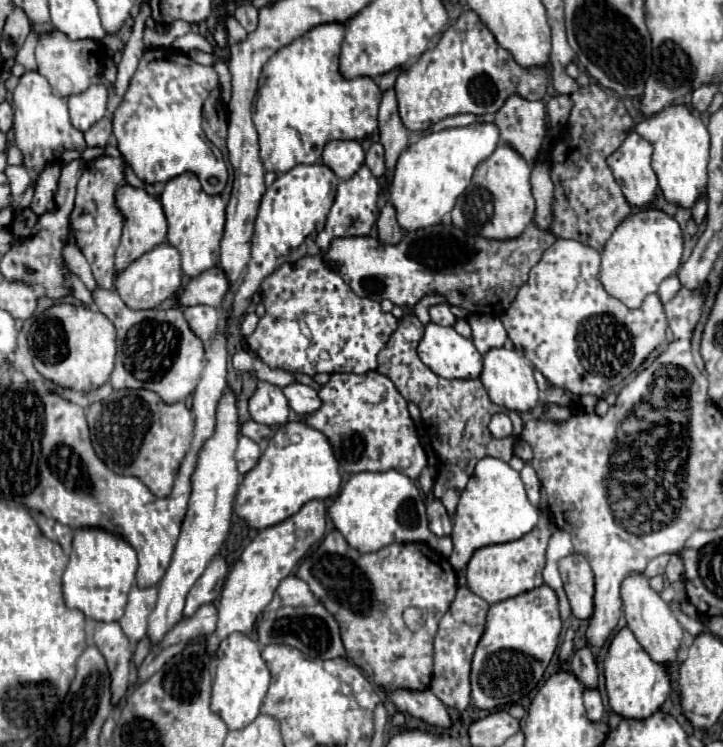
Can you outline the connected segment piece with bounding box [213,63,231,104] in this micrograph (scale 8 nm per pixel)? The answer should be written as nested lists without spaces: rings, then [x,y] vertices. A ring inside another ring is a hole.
[[[217,63],[213,66],[219,77],[219,85],[221,86],[221,98],[225,104],[228,104],[231,98],[231,75],[228,66],[224,63]]]

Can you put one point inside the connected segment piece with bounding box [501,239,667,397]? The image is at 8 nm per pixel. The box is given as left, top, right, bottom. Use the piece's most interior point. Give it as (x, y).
(562, 320)

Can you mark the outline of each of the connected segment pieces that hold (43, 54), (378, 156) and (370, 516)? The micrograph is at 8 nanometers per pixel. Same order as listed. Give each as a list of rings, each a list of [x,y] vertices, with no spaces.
[[[53,29],[53,31],[43,33],[39,37],[39,43],[37,43],[37,49],[35,49],[35,57],[37,57],[39,73],[49,81],[49,85],[53,89],[53,95],[65,99],[69,95],[83,93],[93,83],[105,83],[103,73],[101,73],[99,51],[101,51],[101,47],[99,47],[99,41],[95,41],[95,39],[73,41],[65,33]]]
[[[381,143],[371,145],[371,149],[367,151],[367,157],[365,157],[365,165],[371,169],[371,173],[377,179],[385,175],[385,157],[383,157],[383,145]]]
[[[395,469],[385,473],[363,471],[351,475],[351,479],[341,487],[339,495],[329,507],[329,517],[347,539],[347,543],[359,553],[375,553],[393,541],[421,541],[445,557],[449,557],[453,551],[451,537],[441,539],[427,531],[425,503],[419,495],[419,489],[407,475]]]

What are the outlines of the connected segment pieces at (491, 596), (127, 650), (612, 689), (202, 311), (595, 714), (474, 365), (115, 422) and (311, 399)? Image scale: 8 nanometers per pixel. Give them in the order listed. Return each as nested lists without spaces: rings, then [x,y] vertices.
[[[541,515],[537,527],[523,535],[521,539],[499,543],[499,545],[487,545],[473,553],[473,557],[467,563],[467,587],[483,597],[489,605],[505,601],[509,597],[521,595],[525,591],[531,591],[539,585],[543,585],[543,567],[545,567],[545,549],[549,543],[551,533],[555,531],[555,525],[549,515]]]
[[[95,623],[95,635],[93,635],[95,645],[103,653],[109,665],[111,673],[111,691],[113,691],[113,705],[125,695],[127,691],[127,677],[129,677],[129,665],[133,657],[133,647],[125,633],[121,631],[119,623]]]
[[[623,627],[609,645],[609,651],[603,661],[605,681],[607,681],[607,697],[611,709],[627,719],[645,719],[651,717],[663,701],[671,693],[671,673],[669,663],[657,663],[649,657],[649,653],[639,645],[633,631]]]
[[[195,305],[195,307],[185,307],[183,313],[185,313],[189,327],[203,343],[207,343],[217,333],[217,329],[219,329],[217,309],[209,307],[209,305]]]
[[[587,689],[583,695],[583,703],[587,709],[587,717],[597,723],[603,719],[603,703],[601,703],[601,695],[595,689]]]
[[[427,323],[423,331],[423,339],[417,345],[419,359],[439,377],[445,379],[473,379],[479,377],[483,367],[483,357],[477,353],[471,339],[461,337],[453,327],[441,327],[437,323]]]
[[[121,389],[87,407],[87,421],[95,453],[109,469],[139,477],[157,497],[167,497],[171,493],[195,429],[193,415],[185,403],[165,405],[161,397],[149,389]]]
[[[291,383],[287,387],[283,387],[283,395],[287,397],[289,401],[289,407],[299,413],[299,415],[305,415],[305,413],[313,413],[321,407],[321,401],[317,397],[317,391],[311,389],[309,385],[301,385],[301,383]]]

